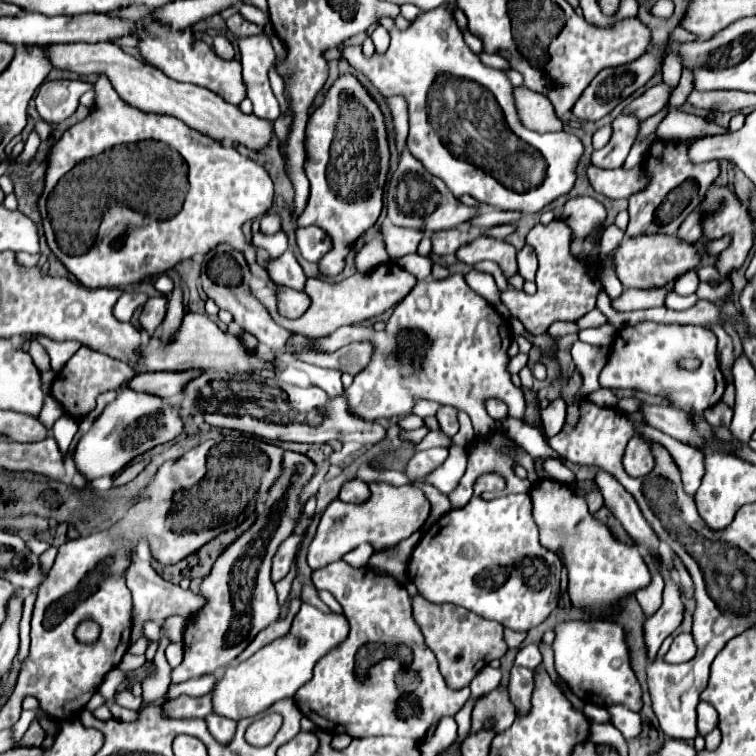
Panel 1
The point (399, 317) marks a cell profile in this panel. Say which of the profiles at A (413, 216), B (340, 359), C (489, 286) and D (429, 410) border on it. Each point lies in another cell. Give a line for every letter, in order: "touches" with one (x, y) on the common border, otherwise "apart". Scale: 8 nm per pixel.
A: apart
B: touches (339, 348)
C: touches (477, 292)
D: touches (427, 400)

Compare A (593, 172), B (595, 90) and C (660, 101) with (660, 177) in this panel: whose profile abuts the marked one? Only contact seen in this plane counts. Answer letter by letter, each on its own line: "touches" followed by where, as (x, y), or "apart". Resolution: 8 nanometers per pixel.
A: touches (645, 182)
B: apart
C: apart

